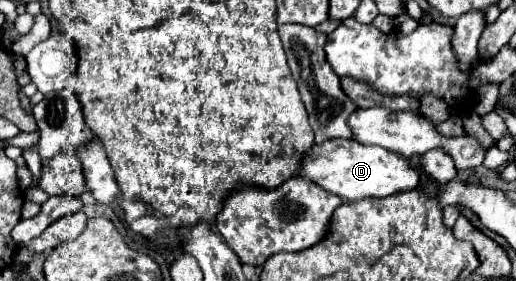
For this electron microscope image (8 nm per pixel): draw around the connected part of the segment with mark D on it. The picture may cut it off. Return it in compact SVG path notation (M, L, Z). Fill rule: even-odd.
M330 139L322 145L314 145L302 159L300 177L306 177L322 189L340 195L344 201L358 201L366 197L388 197L404 191L424 189L420 183L420 171L400 153L392 153L378 145L360 145L348 139Z

